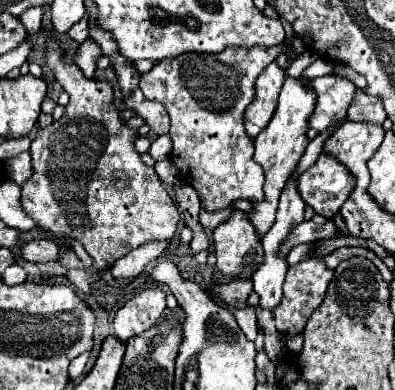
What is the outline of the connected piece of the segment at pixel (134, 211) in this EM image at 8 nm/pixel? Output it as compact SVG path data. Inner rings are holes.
M56 41L48 43L46 63L50 69L54 69L56 81L70 95L70 101L66 105L66 113L48 127L38 129L32 141L32 175L22 185L22 207L34 219L36 227L50 237L78 239L86 253L94 259L94 271L106 271L116 259L128 255L132 249L144 243L172 239L180 221L180 213L154 167L144 165L140 153L134 149L134 141L140 135L136 129L126 125L126 121L120 117L120 111L114 107L112 85L108 81L96 83L86 79L82 71L72 61L68 61L64 51L60 51L60 43Z

